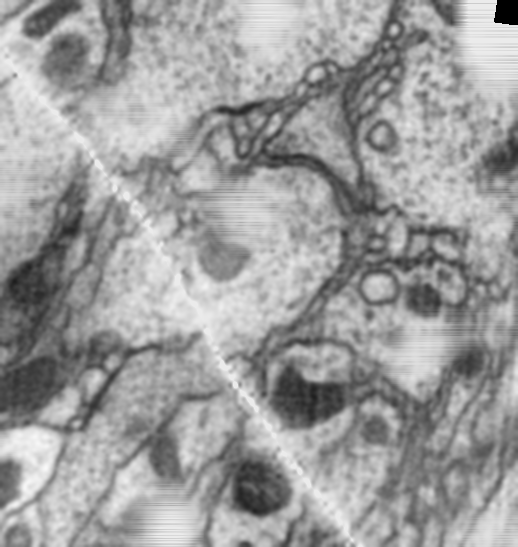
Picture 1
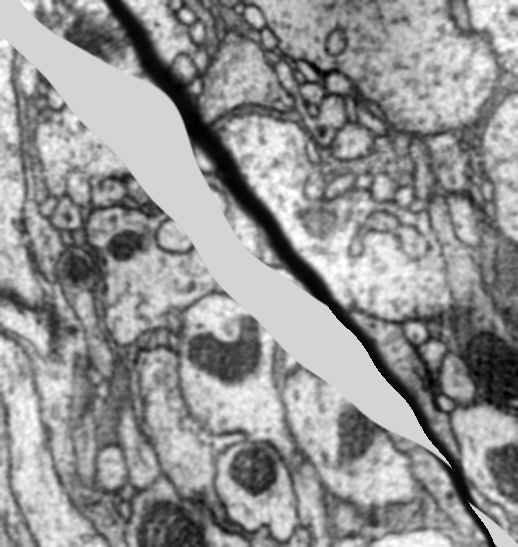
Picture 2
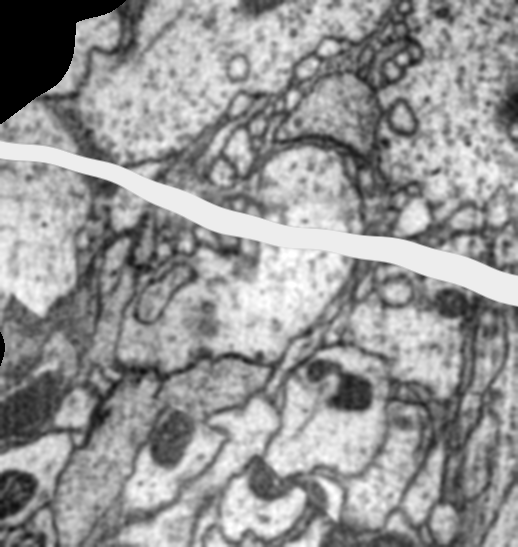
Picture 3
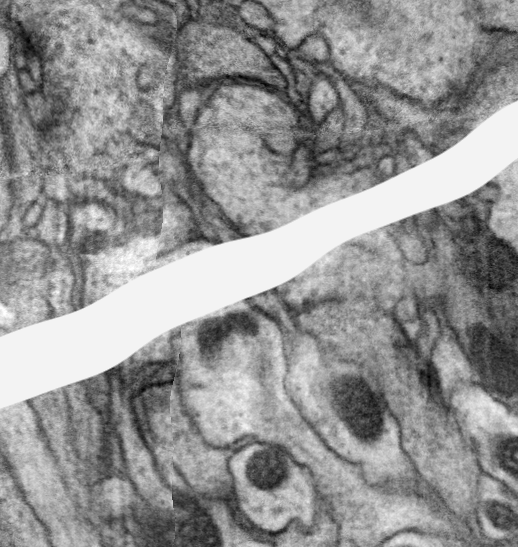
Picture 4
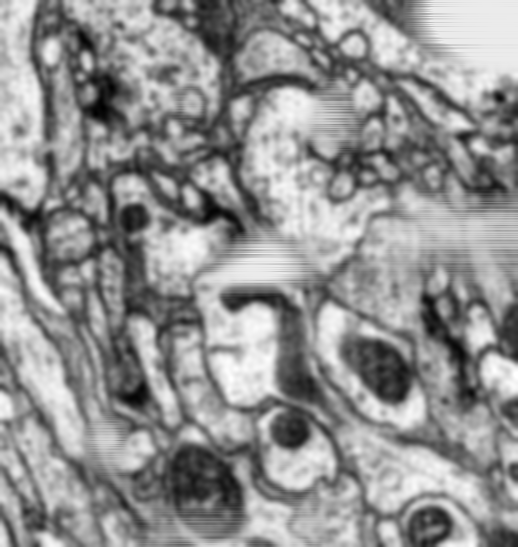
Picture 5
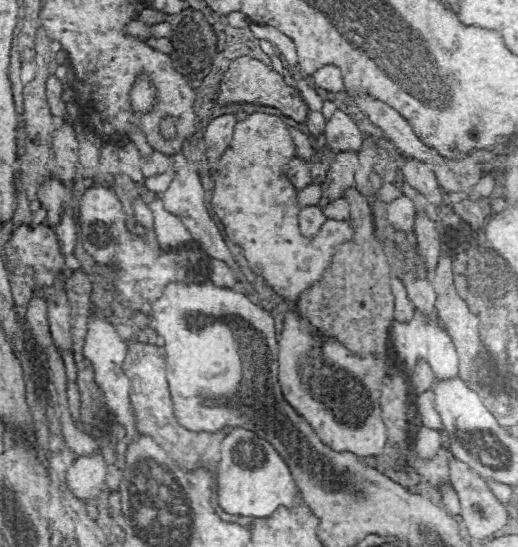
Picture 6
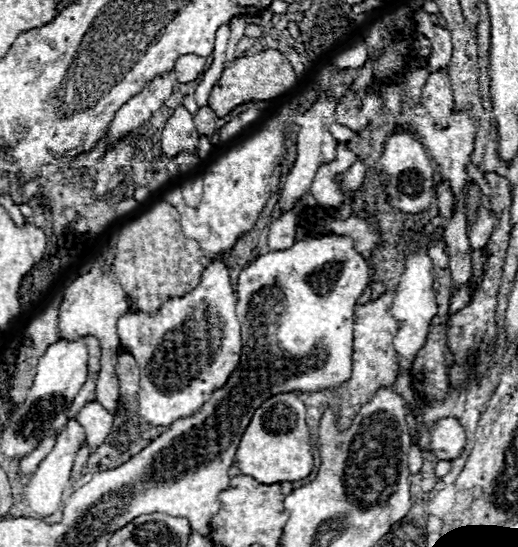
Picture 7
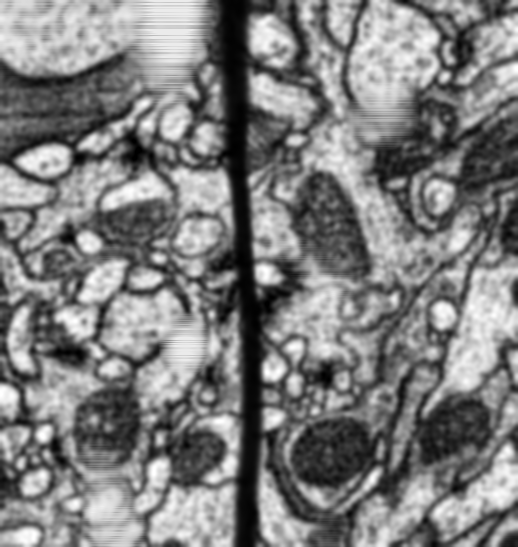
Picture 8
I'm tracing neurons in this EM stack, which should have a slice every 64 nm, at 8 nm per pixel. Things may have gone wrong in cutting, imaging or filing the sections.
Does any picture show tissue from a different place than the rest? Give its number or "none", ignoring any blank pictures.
8

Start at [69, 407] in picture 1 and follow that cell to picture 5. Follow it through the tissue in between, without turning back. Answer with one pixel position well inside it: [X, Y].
[481, 333]

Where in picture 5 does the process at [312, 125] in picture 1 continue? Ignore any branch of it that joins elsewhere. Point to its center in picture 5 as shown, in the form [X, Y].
[265, 54]

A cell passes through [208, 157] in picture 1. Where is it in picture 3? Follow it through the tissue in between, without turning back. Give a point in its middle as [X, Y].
[222, 174]

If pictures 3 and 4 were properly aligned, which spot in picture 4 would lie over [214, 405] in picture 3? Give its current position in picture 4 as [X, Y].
[352, 356]

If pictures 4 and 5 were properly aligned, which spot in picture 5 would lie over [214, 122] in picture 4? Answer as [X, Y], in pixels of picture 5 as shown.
[262, 131]

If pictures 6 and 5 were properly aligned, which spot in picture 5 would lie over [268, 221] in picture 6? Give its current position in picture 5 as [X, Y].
[297, 194]

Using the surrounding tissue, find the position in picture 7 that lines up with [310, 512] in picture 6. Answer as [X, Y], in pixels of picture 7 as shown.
[220, 484]

